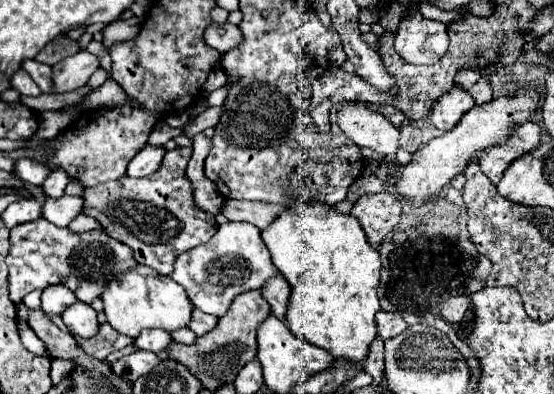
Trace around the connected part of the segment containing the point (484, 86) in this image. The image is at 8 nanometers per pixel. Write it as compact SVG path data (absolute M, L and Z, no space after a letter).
M483 76L483 78L481 78L481 80L479 80L471 90L469 90L469 94L475 98L477 104L487 104L487 102L491 102L491 98L493 98L491 94L493 94L493 92L491 92L489 78Z

